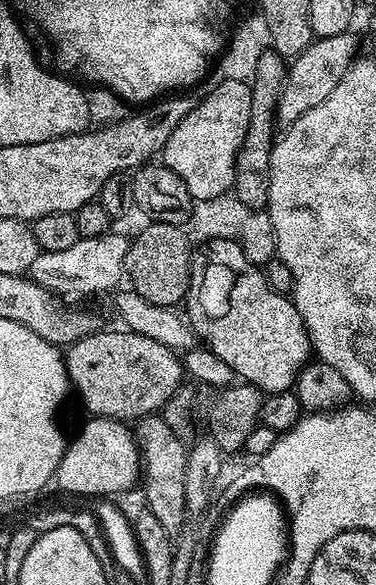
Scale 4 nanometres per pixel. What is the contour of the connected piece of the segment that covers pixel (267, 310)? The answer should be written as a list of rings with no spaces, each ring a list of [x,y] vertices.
[[[236,239],[206,240],[194,251],[192,266],[193,273],[189,279],[189,292],[183,301],[183,312],[198,341],[223,358],[223,362],[231,366],[234,377],[255,385],[262,393],[290,391],[297,383],[297,375],[311,359],[309,332],[292,299],[270,286],[264,271],[249,261]]]

